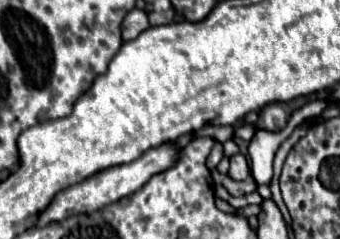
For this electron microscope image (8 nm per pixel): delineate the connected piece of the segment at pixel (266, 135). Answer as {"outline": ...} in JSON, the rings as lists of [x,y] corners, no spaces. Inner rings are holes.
{"outline":[[[288,127],[278,133],[272,133],[266,129],[256,129],[256,135],[252,137],[252,141],[248,145],[252,177],[256,183],[264,183],[264,185],[270,183],[274,153],[290,133],[292,133],[292,129],[288,129]]]}

